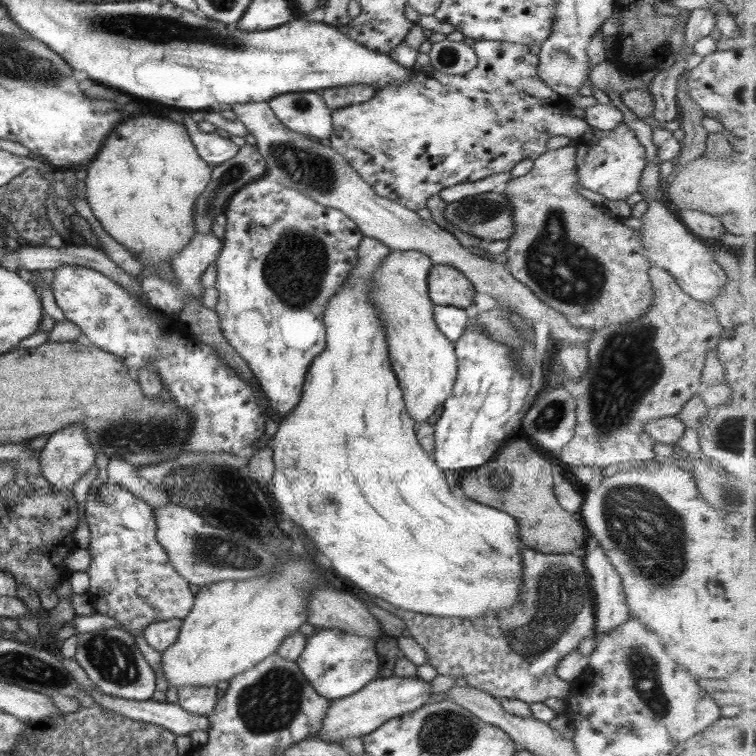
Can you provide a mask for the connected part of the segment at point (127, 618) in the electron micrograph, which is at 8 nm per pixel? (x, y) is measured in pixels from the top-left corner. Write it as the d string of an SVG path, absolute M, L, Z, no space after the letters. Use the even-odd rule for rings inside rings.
M106 482L99 487L98 493L86 499L84 516L90 532L87 550L89 565L84 572L89 577L87 600L96 614L117 621L121 631L132 637L141 635L153 622L162 622L171 618L181 621L193 607L194 595L185 582L175 572L166 552L156 539L156 518L152 508L127 489Z

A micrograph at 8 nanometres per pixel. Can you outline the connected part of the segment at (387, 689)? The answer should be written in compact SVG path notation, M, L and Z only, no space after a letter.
M392 675L391 677L375 678L363 685L355 694L331 700L316 737L329 743L339 743L341 739L350 736L361 738L363 735L377 730L387 720L402 716L402 714L409 714L429 703L431 695L430 684L418 676Z

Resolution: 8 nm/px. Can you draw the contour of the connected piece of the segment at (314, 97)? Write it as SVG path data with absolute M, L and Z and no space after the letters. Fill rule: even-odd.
M316 91L288 92L266 104L285 128L305 137L323 139L332 132L331 111L319 96Z

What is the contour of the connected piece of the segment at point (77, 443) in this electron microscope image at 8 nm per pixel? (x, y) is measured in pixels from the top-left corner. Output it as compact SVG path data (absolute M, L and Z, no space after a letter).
M69 426L69 428L53 432L39 451L38 457L43 478L54 488L58 488L63 496L70 496L73 484L91 468L95 460L95 451L90 442L85 440L85 428Z

